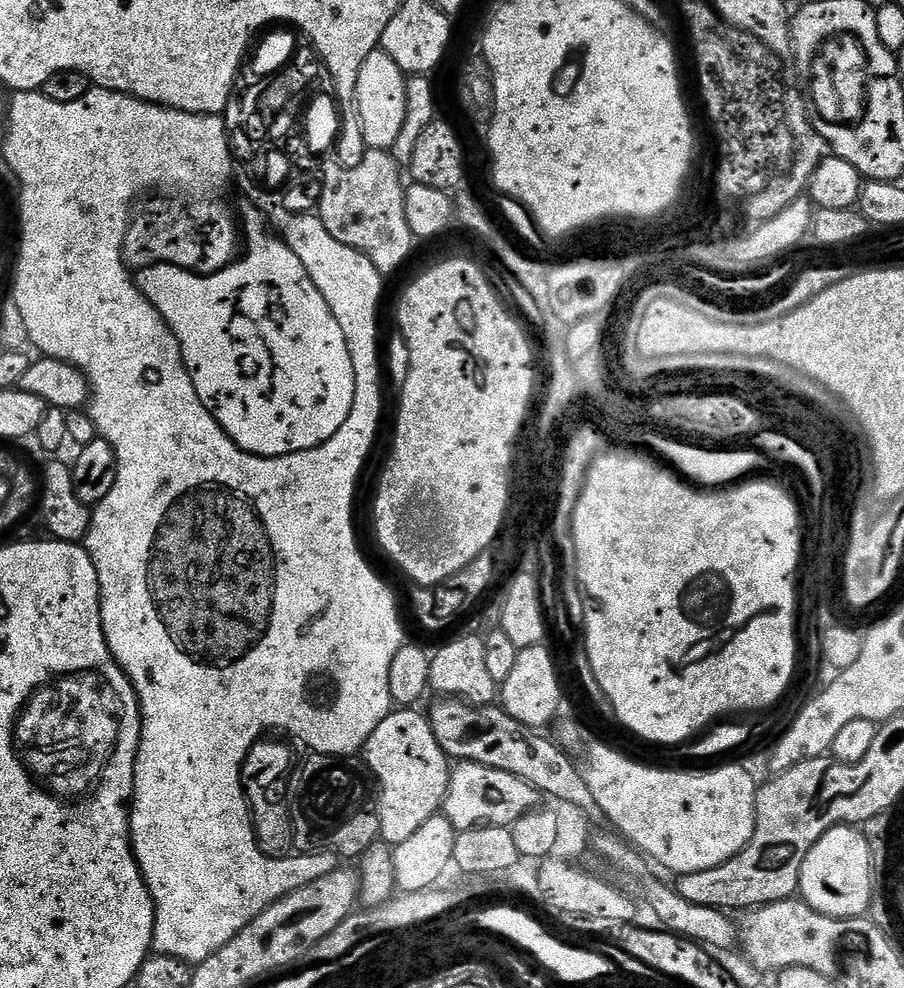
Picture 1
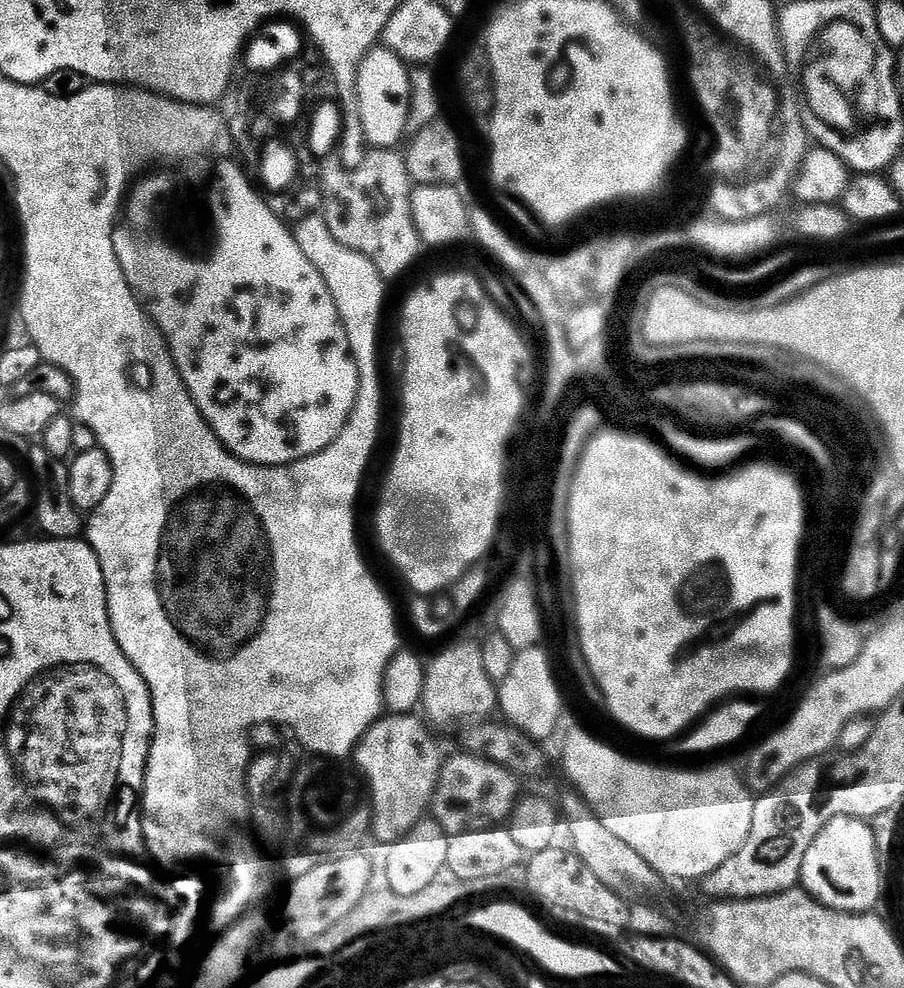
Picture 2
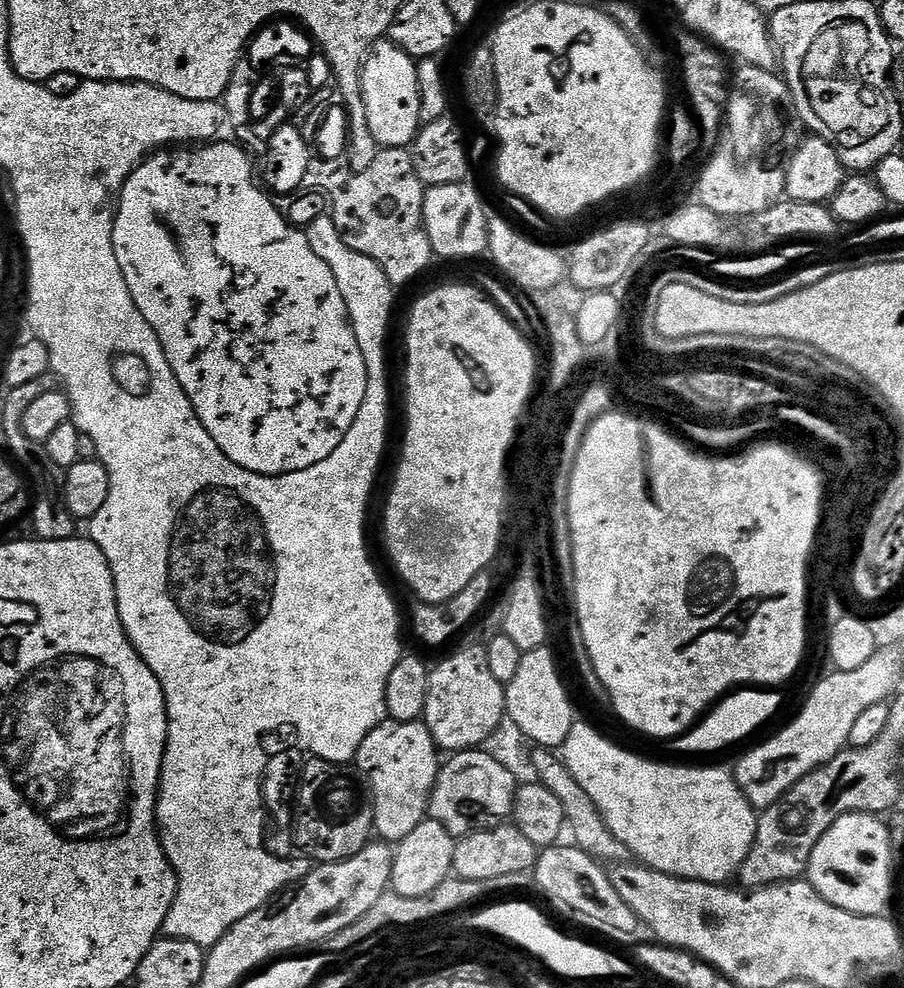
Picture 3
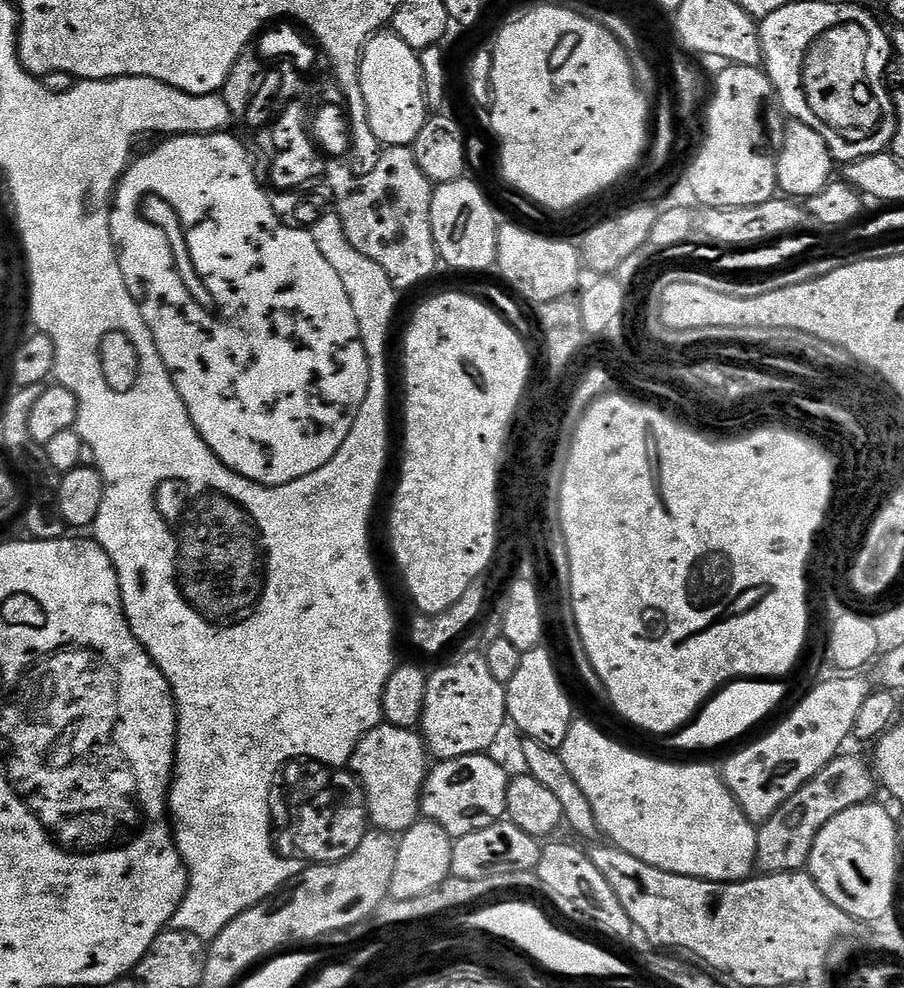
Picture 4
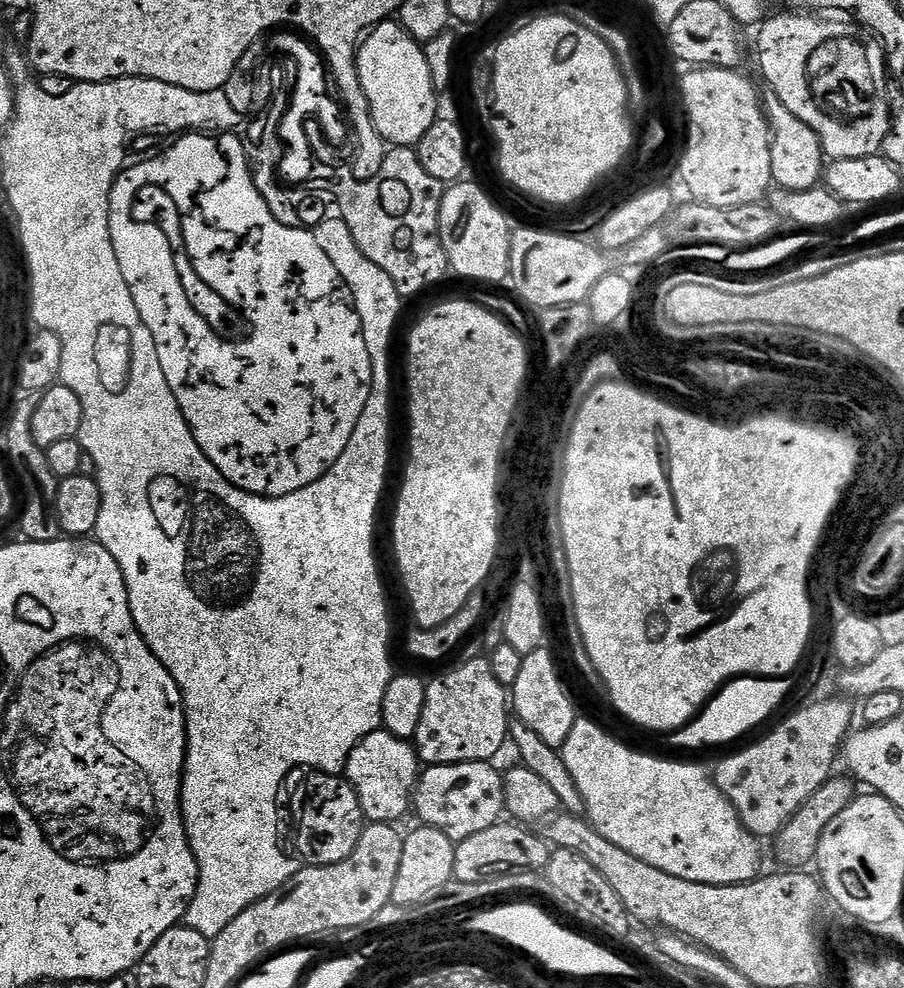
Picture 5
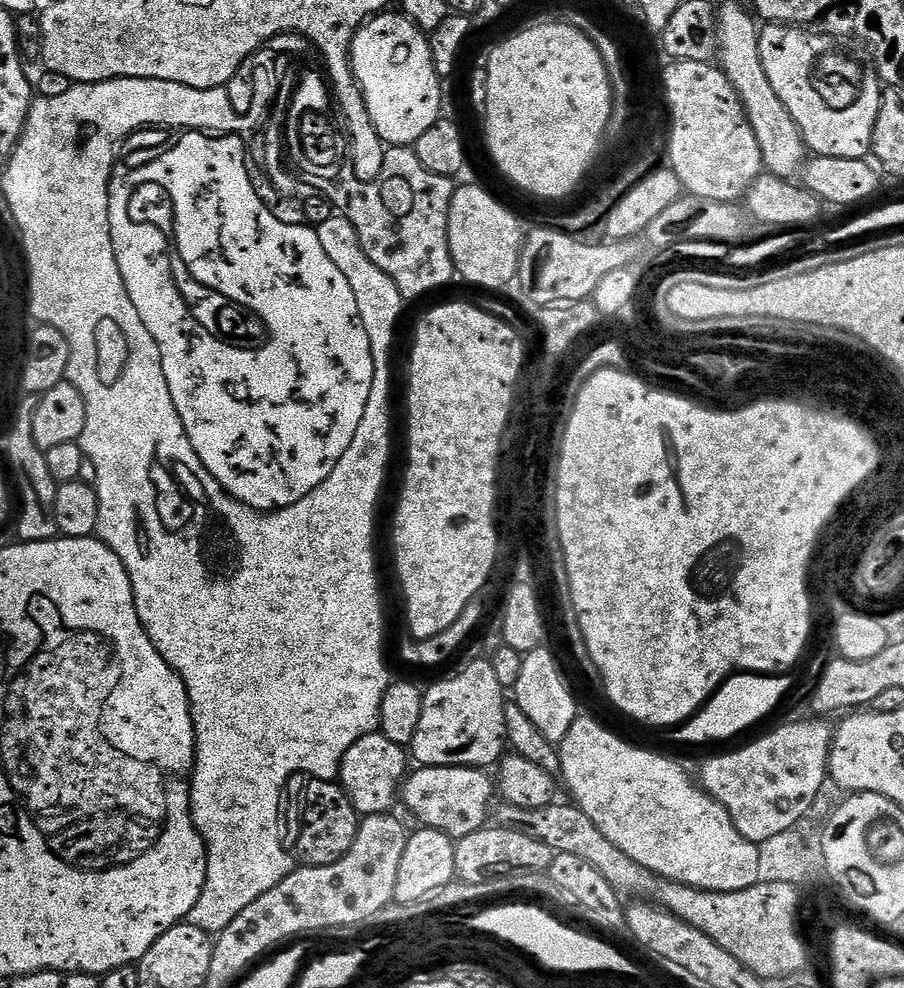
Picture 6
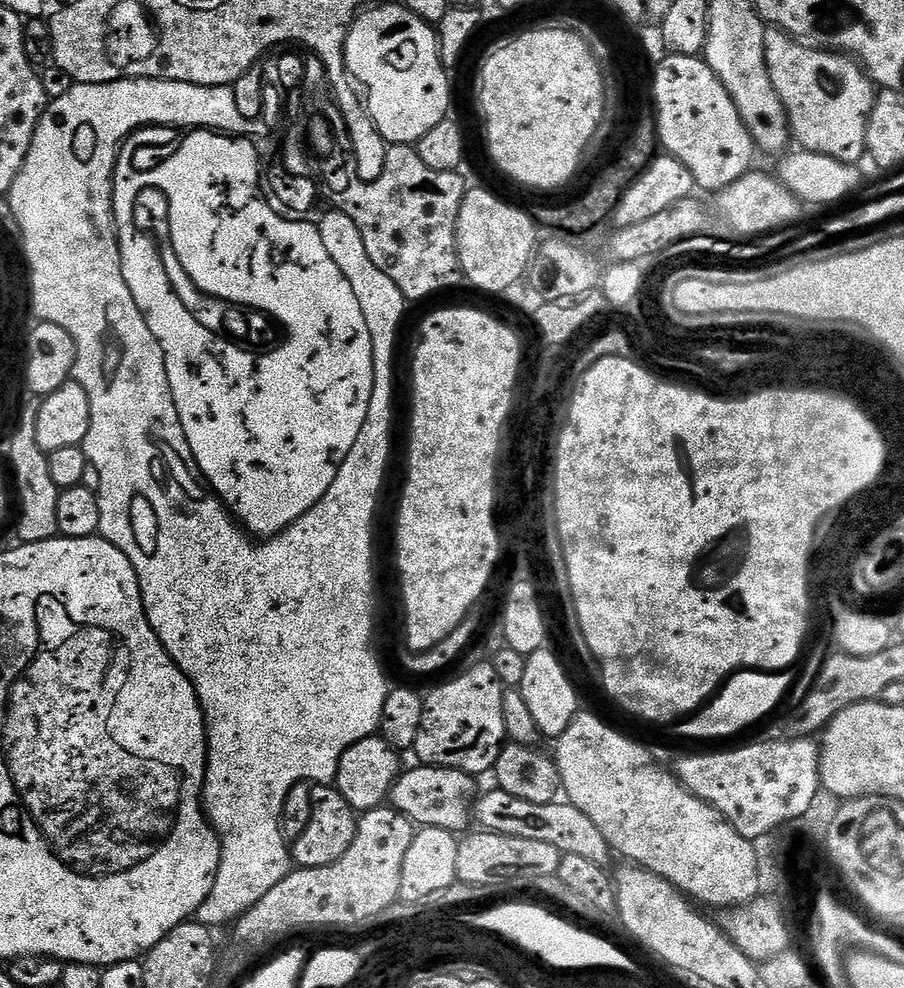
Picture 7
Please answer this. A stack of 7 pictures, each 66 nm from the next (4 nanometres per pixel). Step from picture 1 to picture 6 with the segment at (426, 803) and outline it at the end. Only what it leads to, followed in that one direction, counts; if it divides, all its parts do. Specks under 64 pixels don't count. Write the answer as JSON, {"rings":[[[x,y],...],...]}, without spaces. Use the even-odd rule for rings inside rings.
{"rings":[[[377,730],[354,742],[354,746],[346,750],[338,782],[346,790],[357,814],[361,817],[382,816],[391,813],[395,809],[392,807],[398,804],[402,785],[410,772],[408,764],[410,765],[409,753],[401,745],[390,742],[390,738]]]}

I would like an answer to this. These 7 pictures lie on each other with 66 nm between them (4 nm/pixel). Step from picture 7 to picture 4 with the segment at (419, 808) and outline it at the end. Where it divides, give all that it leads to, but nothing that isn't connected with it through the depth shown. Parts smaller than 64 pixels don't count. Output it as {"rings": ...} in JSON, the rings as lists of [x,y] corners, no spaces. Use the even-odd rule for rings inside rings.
{"rings":[[[481,754],[433,763],[424,780],[424,790],[420,793],[423,819],[433,820],[453,838],[499,821],[506,813],[506,790],[510,772],[490,757],[491,755]]]}

